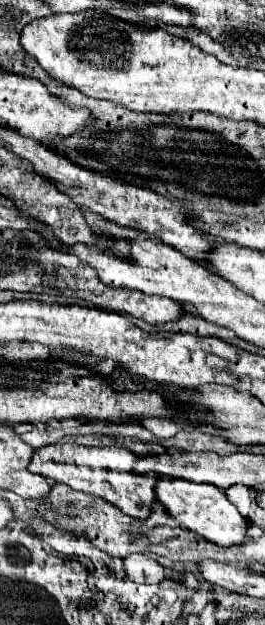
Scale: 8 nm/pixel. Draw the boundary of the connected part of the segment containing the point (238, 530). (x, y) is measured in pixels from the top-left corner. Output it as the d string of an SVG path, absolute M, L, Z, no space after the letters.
M159 478L155 486L157 500L165 506L167 514L183 528L197 532L199 536L219 546L243 544L247 540L247 522L239 510L227 500L225 492L213 484L195 484L177 478Z

